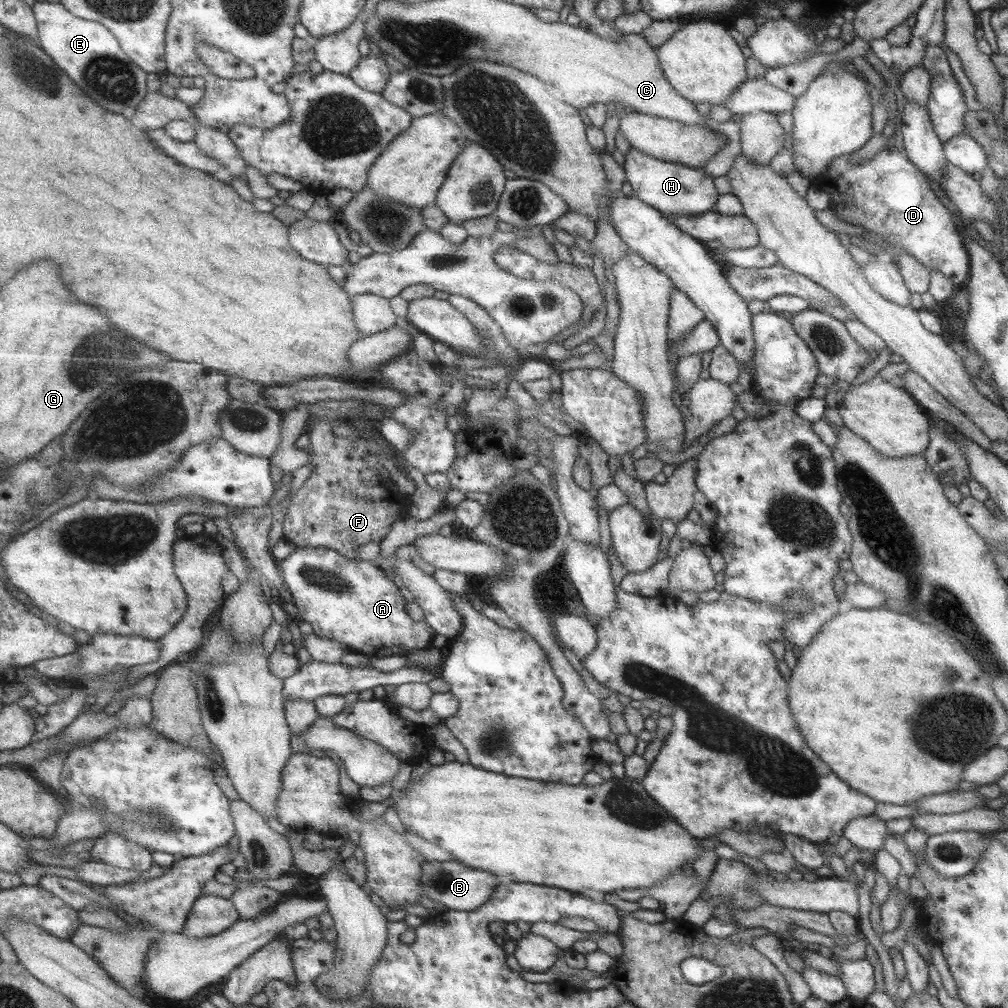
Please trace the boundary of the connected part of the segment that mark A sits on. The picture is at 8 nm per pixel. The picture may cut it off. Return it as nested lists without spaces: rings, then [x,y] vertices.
[[[297,547],[294,553],[290,554],[286,559],[280,561],[279,563],[280,567],[282,568],[282,574],[286,583],[286,587],[293,596],[295,606],[297,606],[299,610],[299,618],[310,622],[314,626],[315,634],[317,636],[338,640],[339,642],[345,644],[347,648],[351,648],[353,652],[361,653],[365,656],[368,656],[369,658],[383,658],[385,656],[407,656],[407,654],[410,654],[413,652],[413,650],[421,650],[424,648],[427,649],[433,647],[433,644],[431,644],[431,642],[433,642],[433,627],[427,621],[415,621],[413,618],[411,618],[411,616],[409,616],[409,614],[407,614],[407,610],[405,610],[405,602],[407,602],[407,600],[403,599],[403,594],[401,594],[401,590],[399,590],[401,587],[400,582],[398,580],[391,580],[383,568],[375,566],[375,564],[371,564],[371,561],[365,562],[365,560],[346,558],[345,555],[339,554],[339,552],[335,550],[326,549],[325,547]]]

